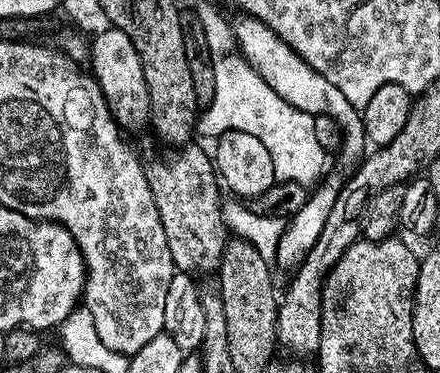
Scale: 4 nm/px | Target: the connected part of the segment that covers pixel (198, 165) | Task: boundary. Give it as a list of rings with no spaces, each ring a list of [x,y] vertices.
[[[197,142],[170,152],[173,153],[162,160],[148,161],[145,177],[147,186],[151,186],[151,198],[155,198],[155,210],[159,210],[159,222],[163,222],[163,234],[167,234],[174,269],[190,274],[216,273],[223,258],[227,229],[221,217],[223,194],[217,190],[219,178],[214,161]]]

